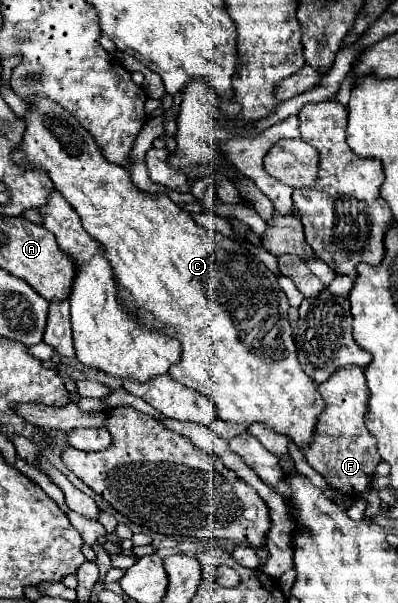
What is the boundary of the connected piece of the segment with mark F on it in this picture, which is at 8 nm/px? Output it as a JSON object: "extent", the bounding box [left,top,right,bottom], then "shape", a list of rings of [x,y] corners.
{"extent":[302,367,380,495],"shape":[[[346,367],[344,371],[336,371],[336,375],[332,375],[326,383],[318,385],[318,391],[326,401],[326,409],[316,423],[312,445],[302,449],[302,453],[310,467],[316,469],[330,487],[342,495],[360,495],[370,485],[374,469],[380,463],[380,455],[376,455],[376,441],[372,435],[368,435],[364,425],[366,403],[370,397],[364,371],[360,367]]]}

